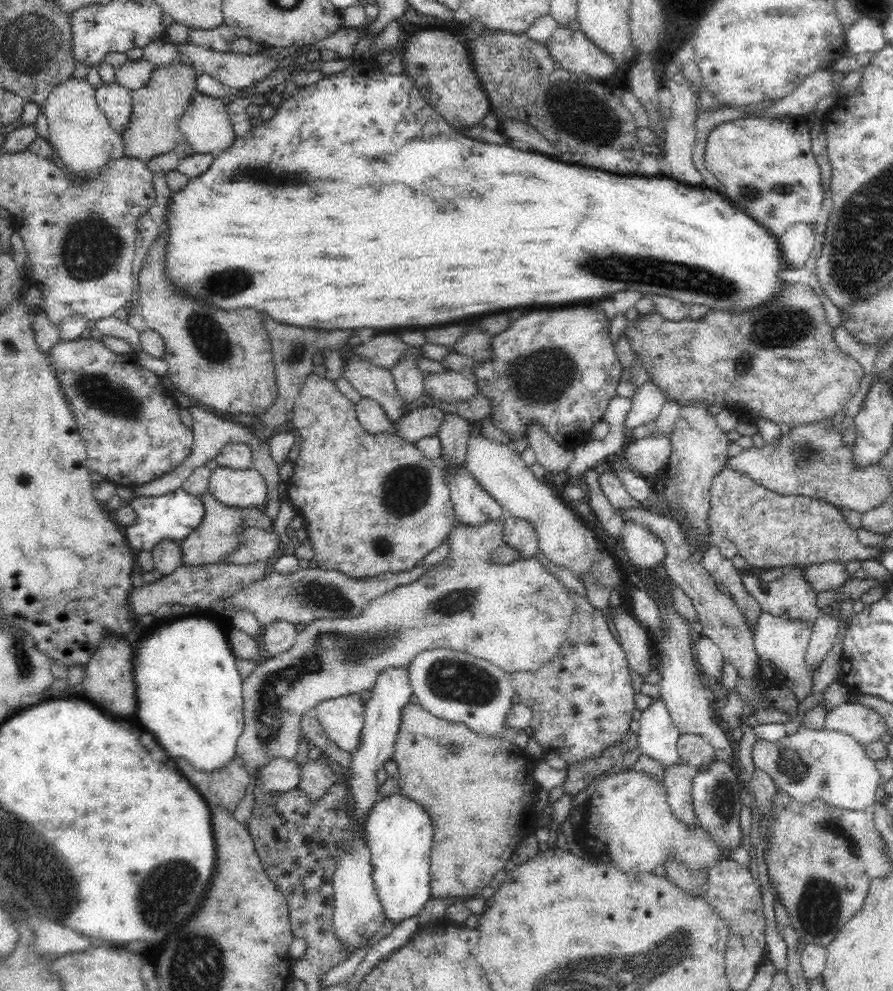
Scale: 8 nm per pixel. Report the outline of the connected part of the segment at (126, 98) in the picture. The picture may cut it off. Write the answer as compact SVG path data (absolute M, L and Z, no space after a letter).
M115 82L104 83L103 86L96 89L95 95L97 103L107 116L110 126L116 132L122 133L132 112L132 91Z

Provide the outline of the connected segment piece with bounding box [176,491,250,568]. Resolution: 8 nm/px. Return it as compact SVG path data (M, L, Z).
M207 491L201 502L204 505L204 516L200 524L180 541L182 553L181 566L185 568L206 568L206 566L228 565L229 554L232 554L243 543L243 532L250 528L245 524L245 513L236 507L222 504Z

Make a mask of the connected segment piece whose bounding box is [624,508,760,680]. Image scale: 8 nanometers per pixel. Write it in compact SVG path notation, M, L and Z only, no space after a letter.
M643 508L627 510L624 512L624 517L625 520L635 520L636 524L644 525L644 528L650 529L662 539L665 558L662 560L660 568L669 581L681 588L684 594L691 599L703 628L702 636L712 639L718 645L723 658L733 664L737 674L747 680L752 680L754 678L752 674L760 662L753 645L753 631L744 614L740 612L736 601L712 579L712 576L701 565L699 556L693 554L678 523L667 517L652 514Z

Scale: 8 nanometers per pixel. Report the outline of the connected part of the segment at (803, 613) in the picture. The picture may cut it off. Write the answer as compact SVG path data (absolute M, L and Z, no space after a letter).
M791 568L787 571L784 578L769 583L761 583L757 575L742 575L742 585L758 601L762 611L782 618L815 622L820 610L814 601L814 589L803 580L803 568Z

